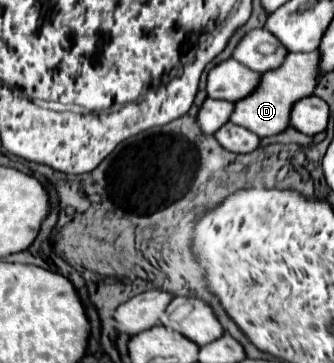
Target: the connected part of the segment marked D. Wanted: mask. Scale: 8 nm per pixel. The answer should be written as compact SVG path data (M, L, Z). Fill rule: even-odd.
M318 52L308 54L288 54L284 58L284 64L272 72L262 74L264 80L260 80L260 88L252 92L252 96L246 96L240 102L234 102L234 110L230 116L230 122L248 128L250 132L262 136L272 136L288 128L288 112L292 104L304 96L310 96L316 82L318 82Z

